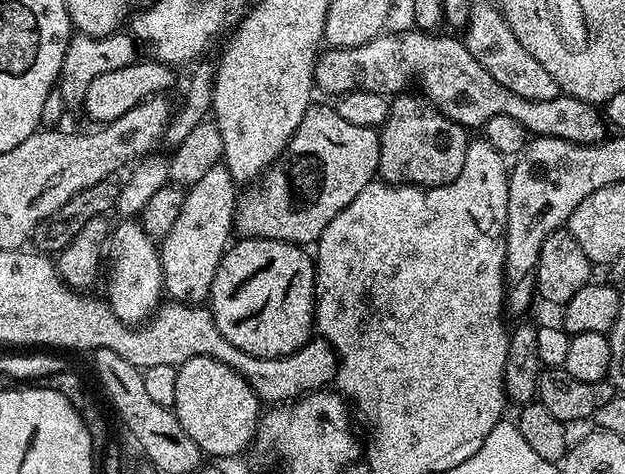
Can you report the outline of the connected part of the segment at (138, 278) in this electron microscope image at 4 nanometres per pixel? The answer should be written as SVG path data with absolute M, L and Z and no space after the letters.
M122 219L117 222L110 233L105 250L105 272L107 268L107 294L111 310L128 325L138 325L158 309L163 296L163 269L160 266L159 248L142 225L134 219Z

